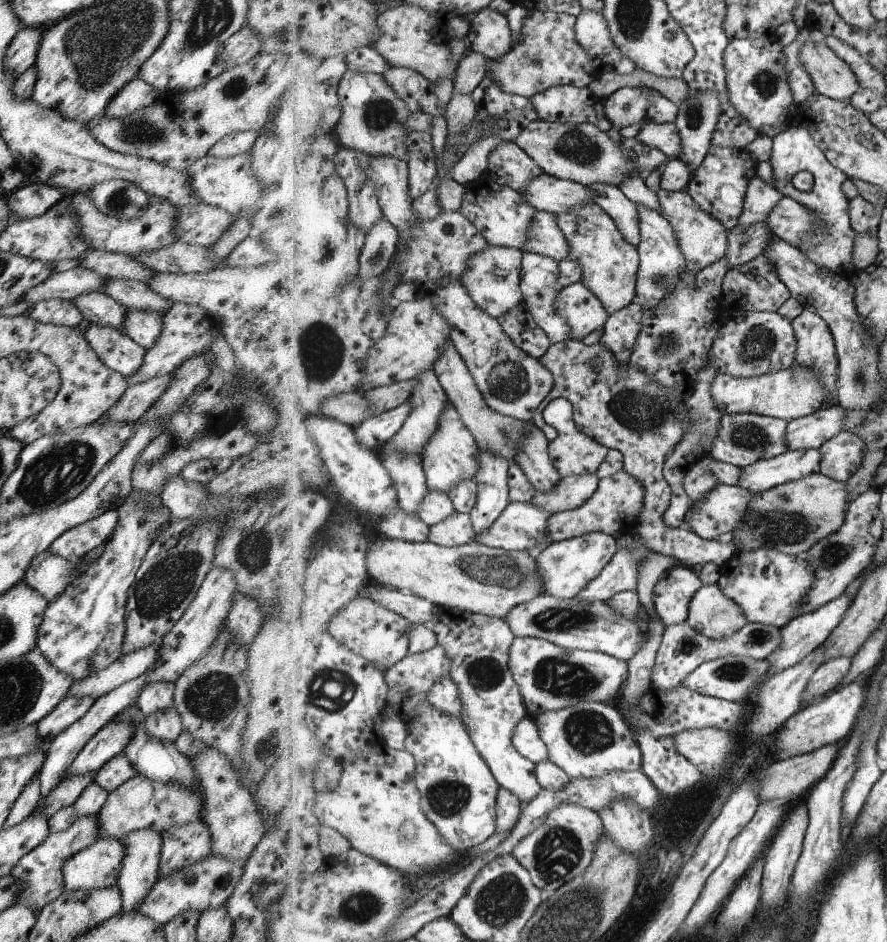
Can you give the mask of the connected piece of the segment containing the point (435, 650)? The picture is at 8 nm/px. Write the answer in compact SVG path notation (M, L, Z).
M437 644L431 650L407 655L385 672L393 695L427 694L433 686L449 677L452 660L446 648Z

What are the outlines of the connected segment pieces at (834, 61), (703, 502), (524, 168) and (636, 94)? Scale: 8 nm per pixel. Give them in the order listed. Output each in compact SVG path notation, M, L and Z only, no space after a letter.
M806 42L801 47L800 59L811 75L817 92L829 98L849 102L861 88L849 63L826 43Z
M717 483L705 498L693 502L686 514L685 528L707 540L729 537L743 521L754 497L739 484Z
M500 141L489 155L488 170L499 178L501 184L523 192L527 183L544 170L519 146L516 141Z
M623 87L605 98L604 107L615 129L641 125L647 120L648 90Z

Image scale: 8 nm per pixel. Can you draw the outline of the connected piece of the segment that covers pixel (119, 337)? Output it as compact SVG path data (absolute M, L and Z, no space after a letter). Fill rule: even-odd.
M97 323L81 325L87 344L108 369L126 377L139 368L146 350L134 343L125 332Z

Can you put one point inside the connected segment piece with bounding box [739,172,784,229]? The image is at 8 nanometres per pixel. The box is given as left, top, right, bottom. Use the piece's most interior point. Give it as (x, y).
(762, 196)

